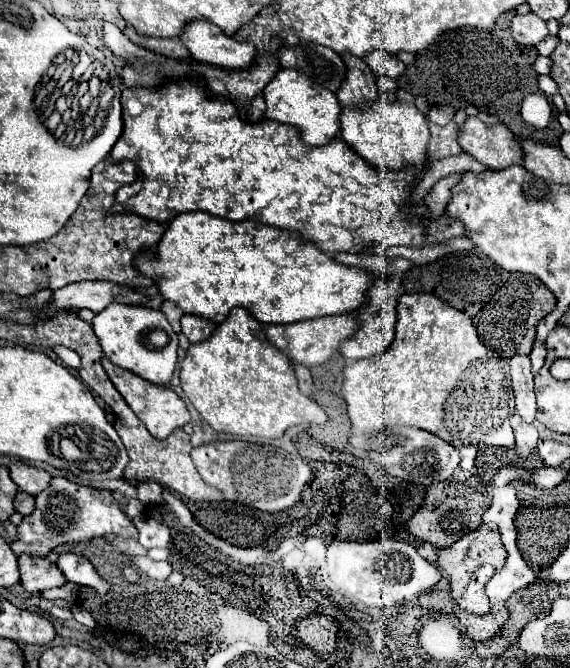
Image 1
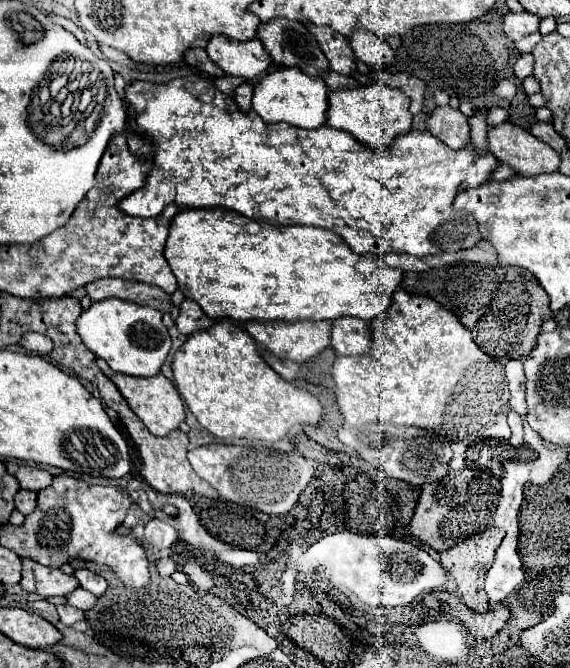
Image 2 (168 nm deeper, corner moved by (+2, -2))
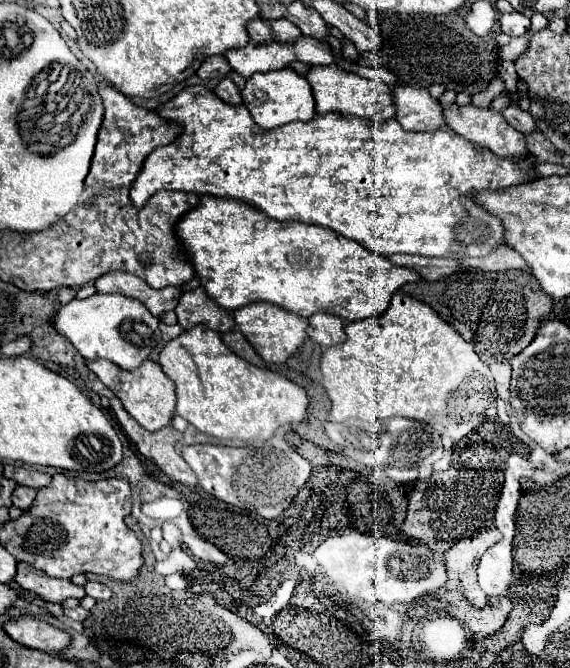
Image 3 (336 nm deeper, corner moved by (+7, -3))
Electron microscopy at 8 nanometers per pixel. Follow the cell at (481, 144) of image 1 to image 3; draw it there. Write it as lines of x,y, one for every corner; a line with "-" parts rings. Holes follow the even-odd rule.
397,85
393,89
393,105
397,109
395,119
405,131
437,131
445,125
441,105
427,89

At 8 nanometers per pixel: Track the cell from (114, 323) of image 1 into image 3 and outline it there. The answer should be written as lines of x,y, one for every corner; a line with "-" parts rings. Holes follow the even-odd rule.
97,293
87,299
73,299
55,313
53,327
59,335
69,339
85,359
107,359
121,369
137,369
149,359
151,349
161,339
159,319
151,315
141,301
125,295

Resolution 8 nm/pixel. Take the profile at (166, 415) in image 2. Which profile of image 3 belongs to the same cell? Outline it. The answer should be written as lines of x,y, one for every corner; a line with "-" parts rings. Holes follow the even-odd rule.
97,359
97,361
87,361
87,367
121,399
121,403
129,411
129,415
139,425
143,425
147,431
159,431
171,423
173,413
175,413
175,385
163,373
159,363
147,359
145,365
141,365
133,371
125,371
117,365
113,365
111,361

